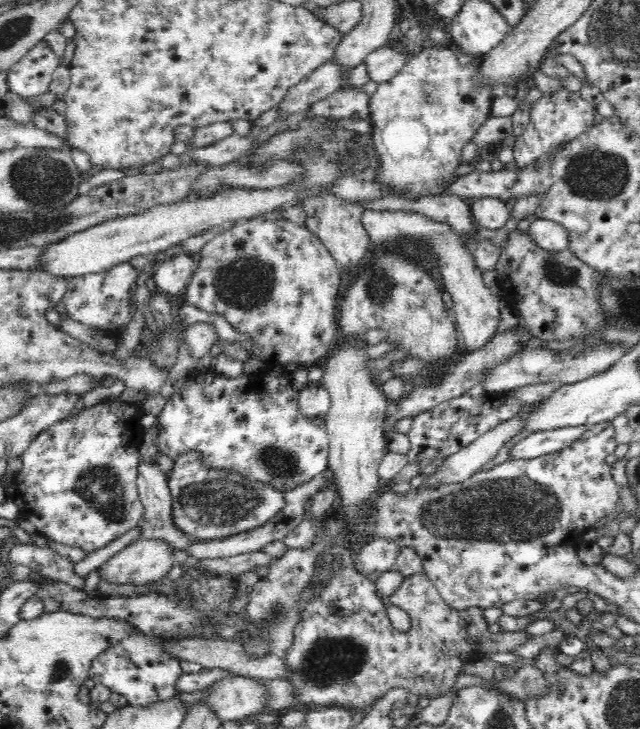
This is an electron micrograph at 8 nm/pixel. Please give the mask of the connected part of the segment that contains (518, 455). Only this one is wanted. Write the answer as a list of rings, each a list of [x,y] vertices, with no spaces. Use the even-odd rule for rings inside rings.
[[[583,425],[533,432],[510,448],[509,460],[530,460],[562,450],[576,442],[590,427]]]

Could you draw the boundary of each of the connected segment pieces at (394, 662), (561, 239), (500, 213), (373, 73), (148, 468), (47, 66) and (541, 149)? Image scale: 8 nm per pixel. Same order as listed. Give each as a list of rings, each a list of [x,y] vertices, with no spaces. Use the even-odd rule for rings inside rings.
[[[345,544],[332,546],[318,559],[318,565],[332,562],[334,566],[338,560],[342,560],[342,568],[330,584],[299,612],[301,618],[292,629],[291,643],[283,655],[285,679],[295,690],[290,708],[312,704],[323,708],[337,706],[352,711],[360,708],[370,710],[388,690],[394,688],[404,688],[409,694],[430,699],[442,694],[450,694],[450,698],[456,698],[458,674],[464,672],[466,662],[476,659],[476,654],[485,657],[496,652],[514,652],[535,638],[532,634],[521,631],[501,630],[492,634],[487,629],[489,623],[486,622],[482,609],[473,606],[468,610],[450,608],[424,572],[404,579],[398,590],[389,596],[390,603],[405,610],[411,618],[410,630],[407,633],[400,632],[392,627],[386,614],[387,608],[375,593],[374,582],[354,569],[352,552],[346,552]]]
[[[536,219],[531,223],[528,234],[540,248],[556,254],[570,246],[568,232],[556,222]]]
[[[491,196],[476,197],[469,201],[475,224],[496,231],[505,226],[509,220],[510,211],[505,200]]]
[[[386,44],[368,54],[363,63],[366,65],[369,79],[380,85],[397,75],[407,60],[408,56],[401,51],[400,46]]]
[[[142,459],[137,481],[140,499],[145,509],[144,522],[142,523],[142,536],[140,536],[140,539],[161,538],[162,540],[168,541],[174,548],[186,551],[186,548],[194,546],[196,542],[204,542],[205,540],[202,537],[186,533],[185,530],[180,529],[176,525],[176,521],[174,521],[173,499],[167,480],[167,476],[159,467],[152,465],[150,461],[144,461]]]
[[[42,39],[23,54],[7,72],[8,89],[28,100],[49,92],[52,73],[64,64],[52,46]]]
[[[564,89],[542,94],[542,98],[531,105],[529,123],[512,146],[515,158],[513,166],[522,168],[530,163],[534,164],[539,155],[552,154],[560,143],[567,143],[590,130],[595,125],[596,115],[596,107],[586,102],[580,92],[569,92]]]

